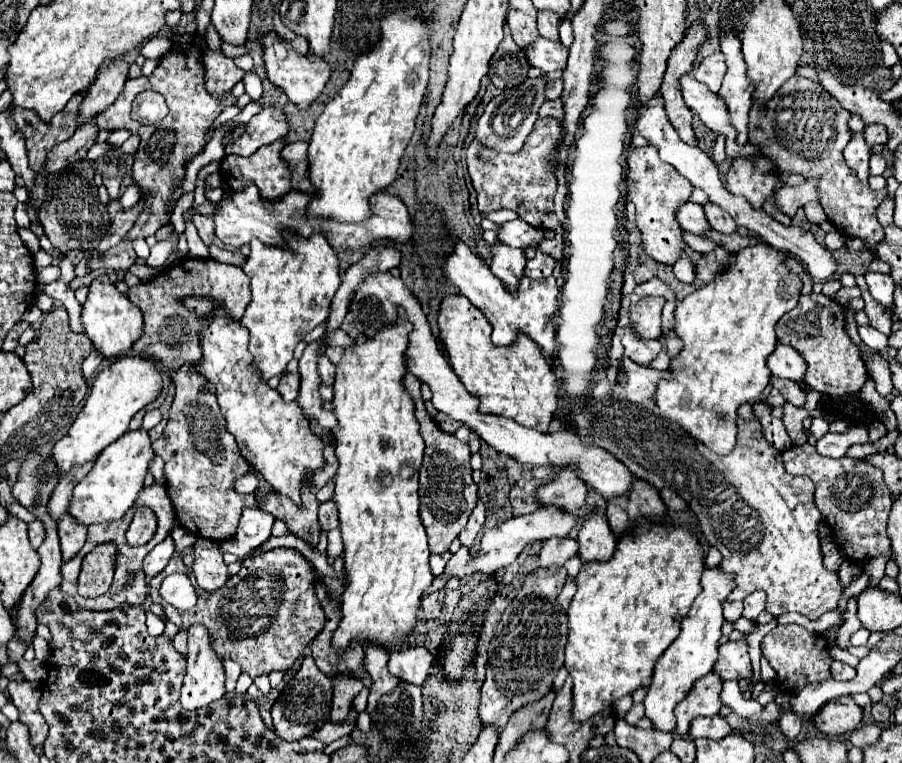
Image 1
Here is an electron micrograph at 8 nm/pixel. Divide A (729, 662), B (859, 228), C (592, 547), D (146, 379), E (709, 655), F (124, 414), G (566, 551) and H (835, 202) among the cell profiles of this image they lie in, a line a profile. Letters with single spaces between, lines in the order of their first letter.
A
B H
C
D F
E
G

